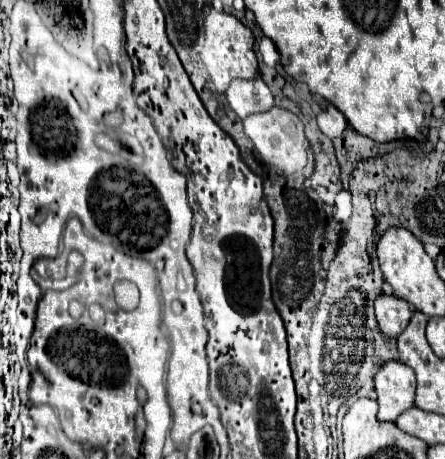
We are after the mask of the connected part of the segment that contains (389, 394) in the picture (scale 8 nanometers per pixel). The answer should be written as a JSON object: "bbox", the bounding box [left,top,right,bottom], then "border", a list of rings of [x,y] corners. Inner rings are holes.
{"bbox":[375,362,415,422],"border":[[[387,362],[375,376],[379,422],[395,422],[415,402],[415,374],[403,362]]]}

